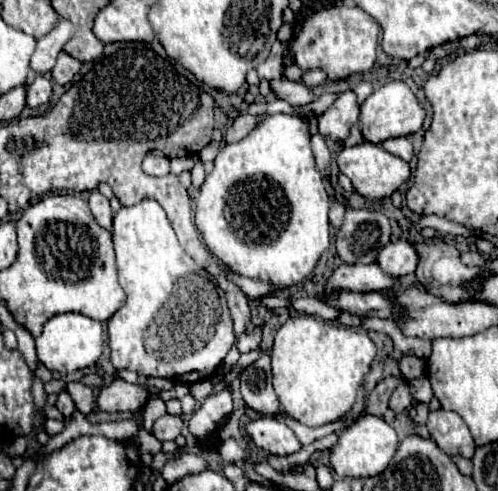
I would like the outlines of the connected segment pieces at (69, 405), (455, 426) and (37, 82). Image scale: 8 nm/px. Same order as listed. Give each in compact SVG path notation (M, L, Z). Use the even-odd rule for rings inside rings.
M62 391L62 393L58 393L58 401L56 401L56 407L62 411L62 413L74 413L74 401L72 401L72 397L66 393L66 391Z
M446 409L430 411L426 427L430 431L430 437L442 451L446 451L448 455L462 455L466 459L472 459L476 445L458 413Z
M38 75L34 79L32 85L26 87L26 105L28 107L38 107L38 105L44 105L50 101L50 95L52 95L52 83L46 75Z

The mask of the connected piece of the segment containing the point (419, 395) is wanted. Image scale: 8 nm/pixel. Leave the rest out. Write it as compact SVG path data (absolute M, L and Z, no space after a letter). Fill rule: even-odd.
M426 376L411 381L410 389L413 398L419 402L428 404L434 396L431 384Z

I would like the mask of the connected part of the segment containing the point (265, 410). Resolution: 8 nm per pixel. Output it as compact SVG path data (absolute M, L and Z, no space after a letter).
M262 351L260 359L248 365L240 375L240 391L250 409L260 415L274 415L280 411L280 401L272 389L270 353Z

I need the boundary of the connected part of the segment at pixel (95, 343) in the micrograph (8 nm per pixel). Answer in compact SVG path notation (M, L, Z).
M62 313L54 315L46 325L42 335L36 339L38 359L58 373L76 373L82 369L92 369L102 355L106 343L106 331L100 321L94 321L80 313Z

